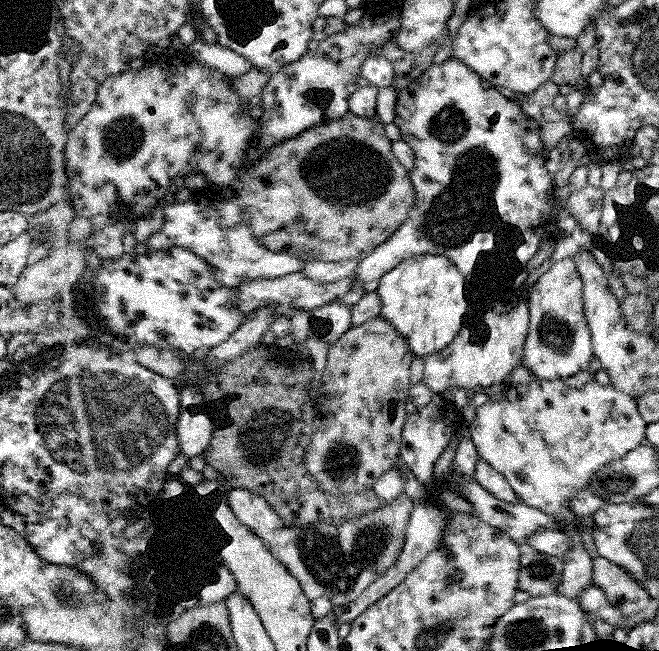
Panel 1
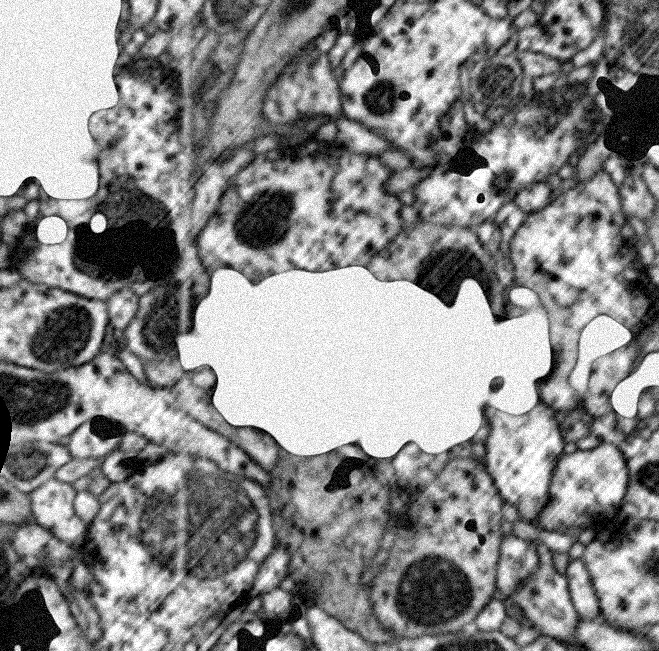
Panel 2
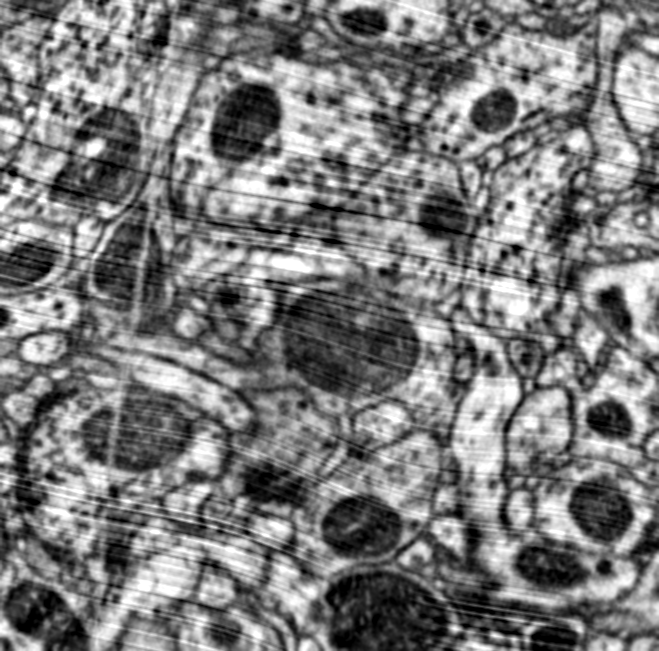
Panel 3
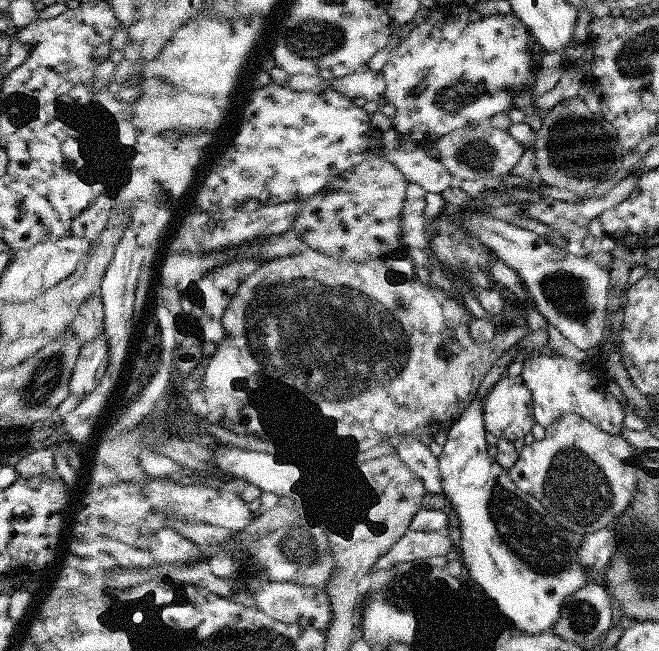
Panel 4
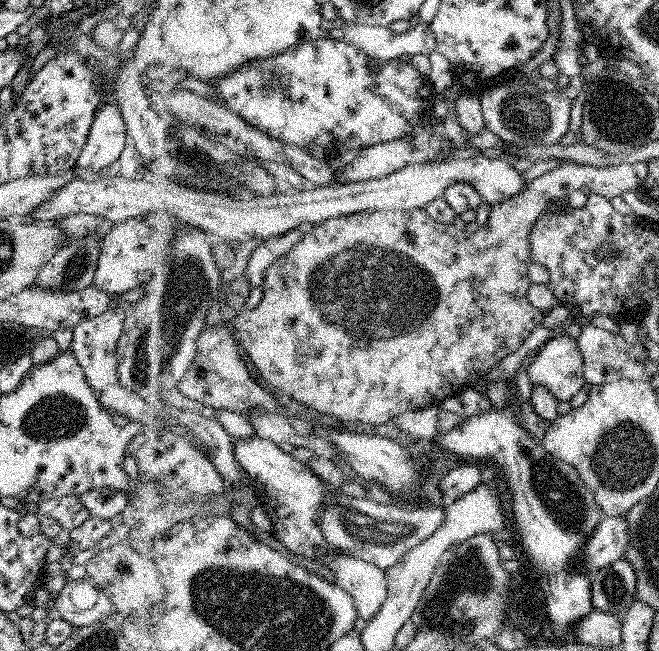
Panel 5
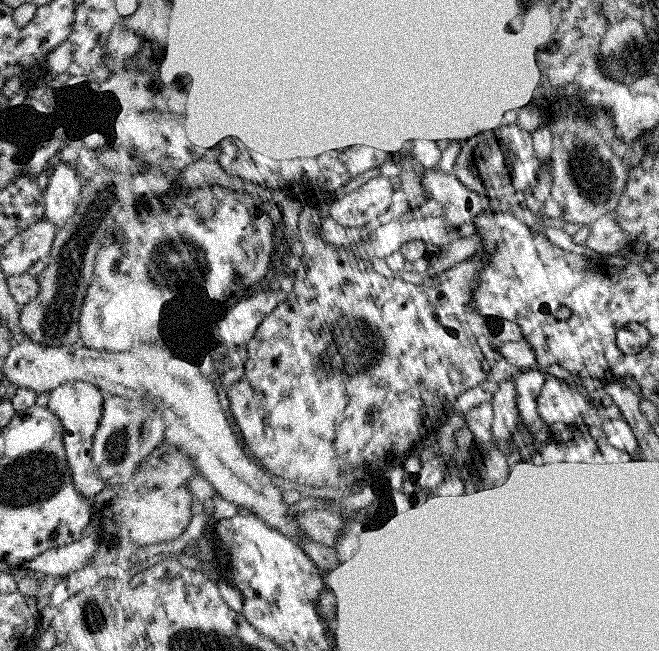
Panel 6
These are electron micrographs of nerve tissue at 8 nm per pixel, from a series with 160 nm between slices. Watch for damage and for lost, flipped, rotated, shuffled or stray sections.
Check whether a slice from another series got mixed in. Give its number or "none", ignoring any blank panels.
none

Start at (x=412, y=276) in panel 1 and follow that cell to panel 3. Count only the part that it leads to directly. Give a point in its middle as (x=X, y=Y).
(x=545, y=579)

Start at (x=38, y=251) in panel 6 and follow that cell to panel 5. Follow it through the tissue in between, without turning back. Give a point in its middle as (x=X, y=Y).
(x=22, y=196)

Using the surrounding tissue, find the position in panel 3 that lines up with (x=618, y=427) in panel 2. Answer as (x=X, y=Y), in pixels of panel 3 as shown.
(x=571, y=364)

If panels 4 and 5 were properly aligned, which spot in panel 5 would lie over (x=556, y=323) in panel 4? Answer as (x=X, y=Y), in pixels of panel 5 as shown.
(x=607, y=288)

